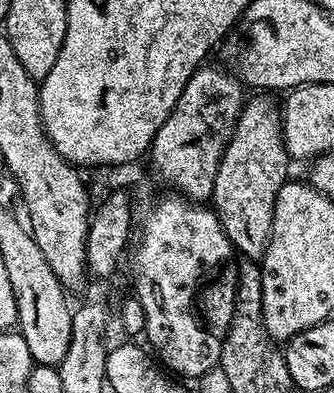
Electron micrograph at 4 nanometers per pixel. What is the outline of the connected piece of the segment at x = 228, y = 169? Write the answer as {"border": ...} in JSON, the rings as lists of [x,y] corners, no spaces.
{"border":[[[251,95],[244,100],[233,135],[221,155],[217,183],[213,183],[210,196],[221,227],[231,241],[232,250],[258,263],[262,262],[271,238],[277,191],[281,191],[289,179],[281,109],[267,97],[270,96]]]}

